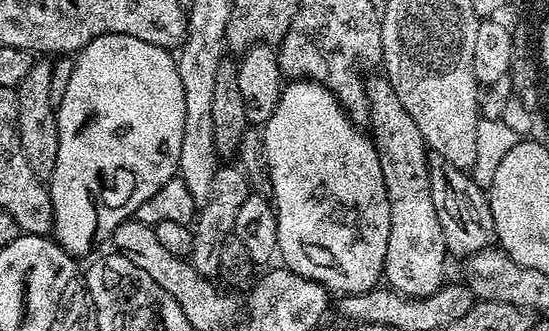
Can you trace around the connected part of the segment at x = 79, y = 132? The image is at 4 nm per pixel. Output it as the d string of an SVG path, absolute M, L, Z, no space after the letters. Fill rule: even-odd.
M107 33L94 39L85 49L74 57L74 71L70 75L70 84L66 86L66 95L62 95L62 103L56 106L56 122L58 123L58 163L54 163L54 171L48 185L48 194L52 200L52 233L57 245L77 259L83 259L95 245L107 242L114 230L121 223L129 220L170 179L177 176L182 155L182 131L186 127L186 95L182 95L182 79L178 75L176 57L162 47L154 47L154 43L142 43L142 39L134 39L130 35L114 35Z

